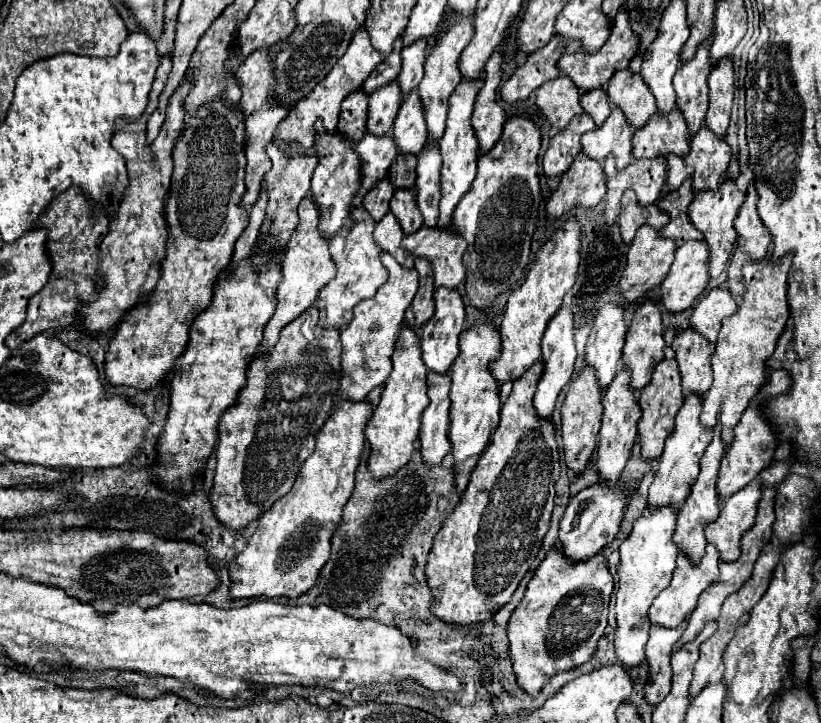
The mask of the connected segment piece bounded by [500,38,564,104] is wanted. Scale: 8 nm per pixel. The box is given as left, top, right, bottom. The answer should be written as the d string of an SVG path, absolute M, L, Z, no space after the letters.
M552 38L536 54L532 52L526 64L516 68L512 78L500 88L502 100L508 104L516 104L518 100L526 100L530 92L540 88L544 82L558 78L560 70L556 68L556 62L562 56L562 52L564 52L564 42L556 38Z

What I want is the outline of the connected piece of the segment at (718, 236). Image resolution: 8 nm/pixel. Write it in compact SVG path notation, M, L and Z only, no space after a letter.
M724 180L720 184L720 188L716 192L698 192L692 200L692 204L688 206L688 218L694 224L694 228L698 228L704 234L704 242L708 244L710 256L708 256L708 274L710 280L718 278L726 266L726 262L730 260L732 248L736 244L736 228L734 228L734 218L744 202L744 194L736 188L736 184L732 180Z

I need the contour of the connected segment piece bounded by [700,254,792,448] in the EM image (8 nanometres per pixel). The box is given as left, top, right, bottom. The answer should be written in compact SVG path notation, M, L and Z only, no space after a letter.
M792 254L780 258L778 262L772 262L772 258L768 258L762 260L760 264L746 264L744 266L746 294L736 314L732 314L722 322L716 342L716 352L712 356L714 382L702 400L700 422L706 428L714 428L718 424L718 414L720 414L722 442L726 448L730 448L734 440L734 432L732 432L734 426L738 424L738 420L750 406L752 398L758 394L760 384L764 382L764 360L766 356L772 356L776 348L776 340L788 320L786 280L788 280L790 262L792 262Z

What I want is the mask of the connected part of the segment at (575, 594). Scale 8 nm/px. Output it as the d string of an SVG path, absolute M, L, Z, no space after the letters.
M552 548L546 554L544 562L538 566L532 580L528 582L522 602L516 606L508 620L508 656L512 660L516 682L528 696L536 696L554 674L574 670L592 658L596 642L606 632L608 602L612 590L614 582L602 554L580 564L572 564L568 558L564 558L564 554L558 548Z

